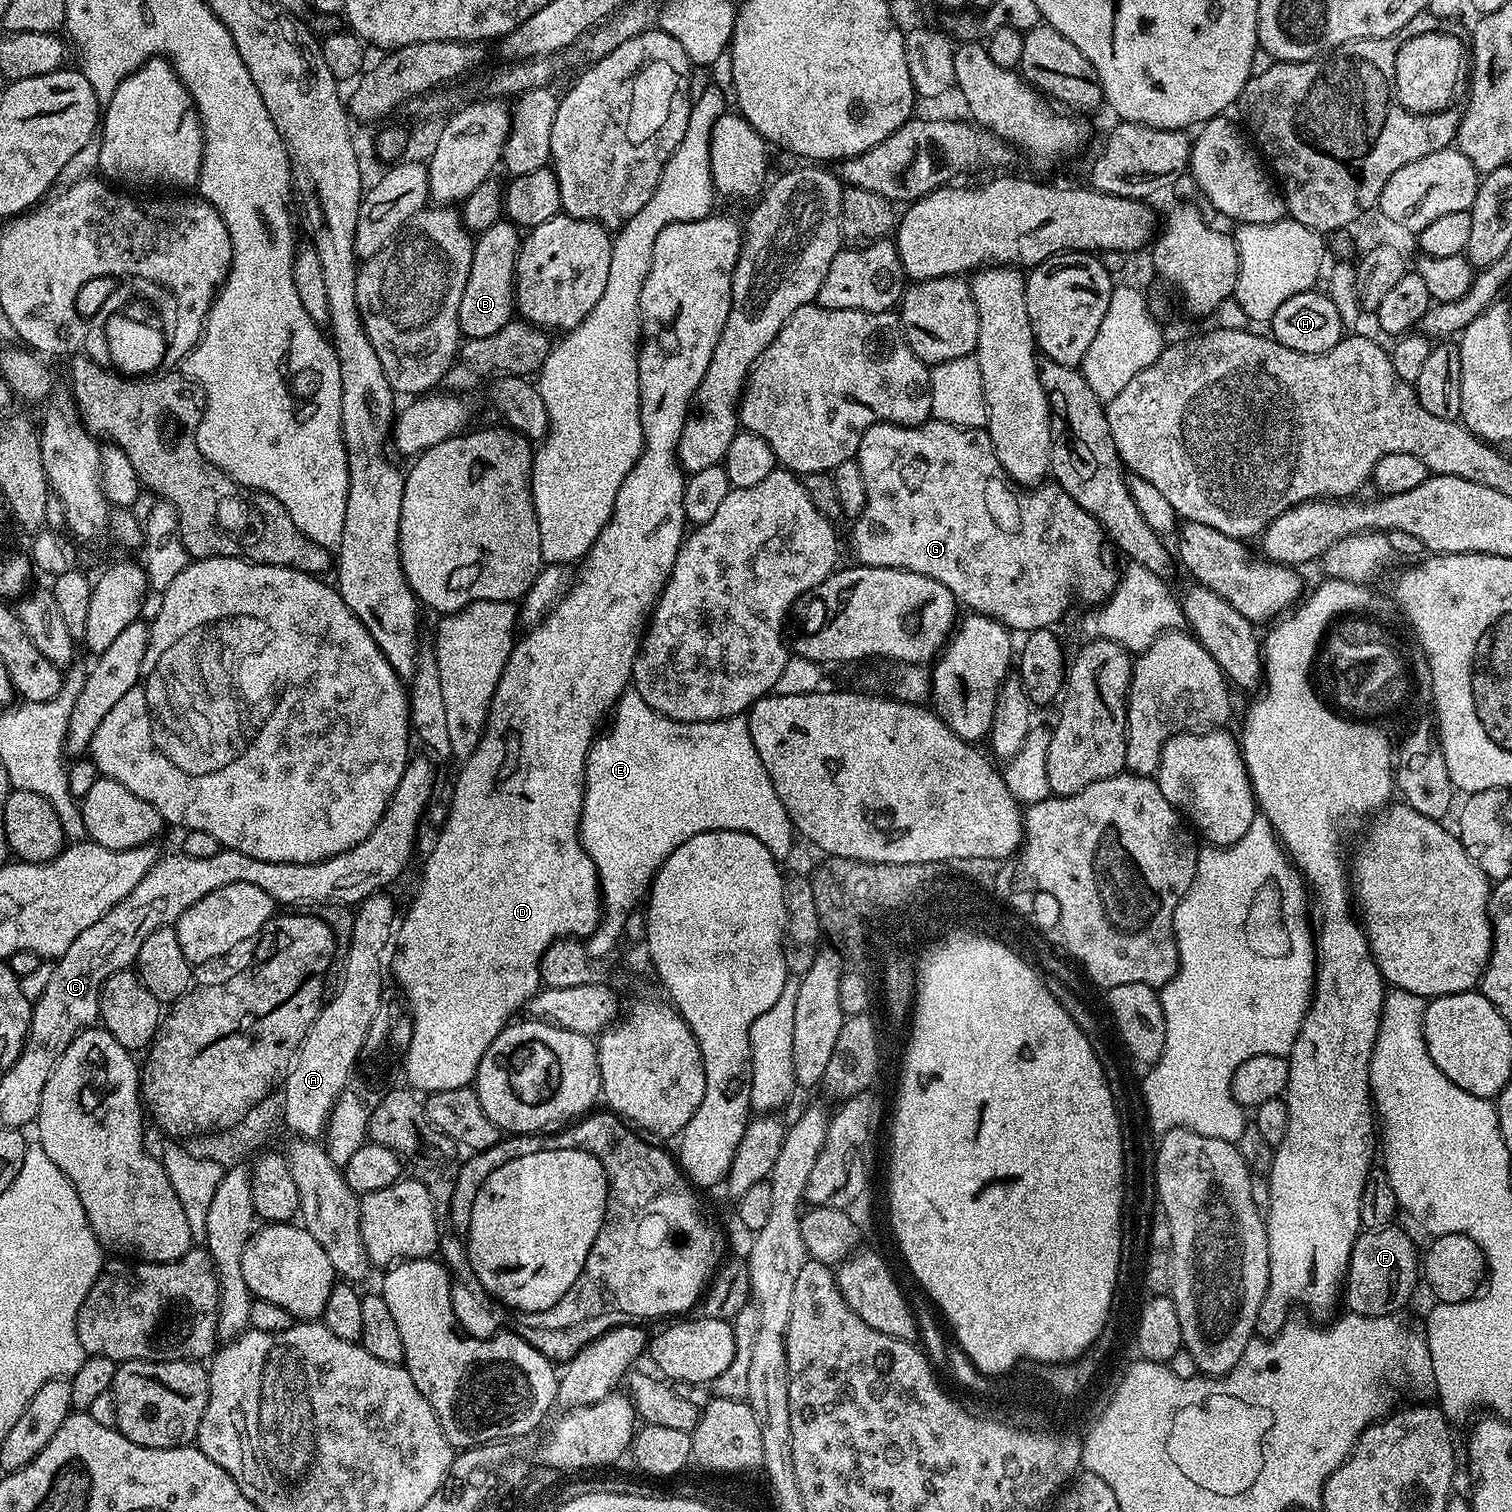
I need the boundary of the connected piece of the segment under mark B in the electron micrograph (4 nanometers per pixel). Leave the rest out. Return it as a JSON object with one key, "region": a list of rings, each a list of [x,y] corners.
{"region":[[[502,218],[490,230],[479,233],[472,245],[470,278],[466,278],[466,291],[462,293],[462,306],[458,306],[461,333],[467,339],[486,338],[498,334],[514,316],[514,281],[516,259],[520,253],[522,232],[517,225]]]}

